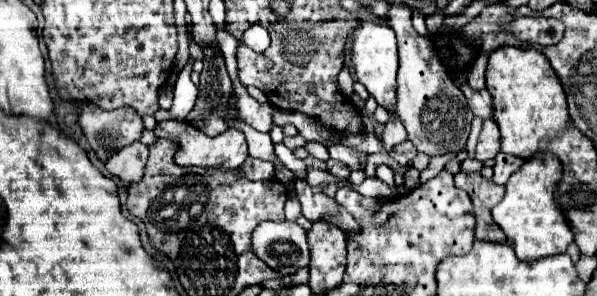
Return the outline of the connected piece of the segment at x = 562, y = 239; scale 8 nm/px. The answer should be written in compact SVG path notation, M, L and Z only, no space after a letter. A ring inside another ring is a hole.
M536 153L536 157L530 157L522 169L510 177L504 199L492 209L494 221L508 235L508 239L514 241L516 257L522 261L560 255L574 241L572 229L554 201L554 191L560 177L562 165L556 161L556 157L552 157L552 153Z

